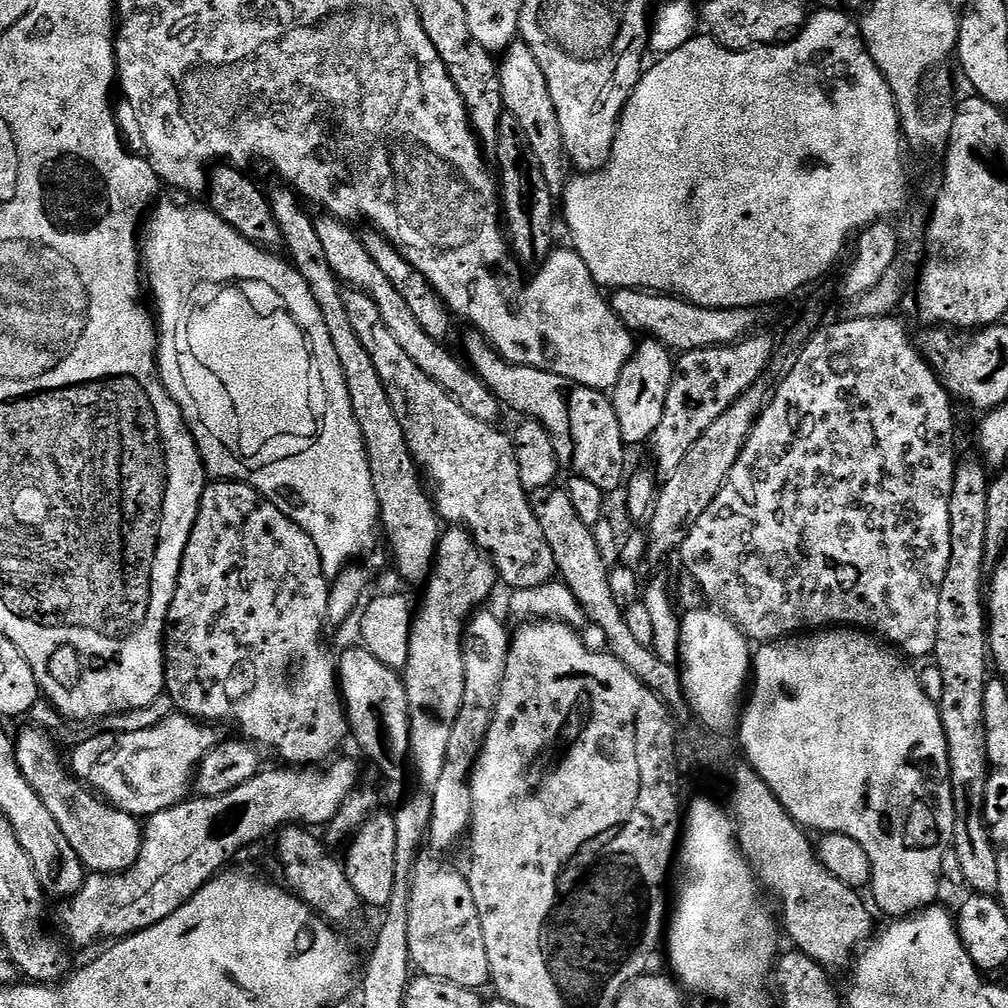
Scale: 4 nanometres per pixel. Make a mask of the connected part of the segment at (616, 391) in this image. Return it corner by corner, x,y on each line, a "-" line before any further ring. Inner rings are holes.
651,338
645,339
634,352
628,365
622,370
615,388
611,389
610,399
618,414
618,426
622,426
625,445
647,445
662,422
666,410
666,394
670,394
674,375
674,356
664,345

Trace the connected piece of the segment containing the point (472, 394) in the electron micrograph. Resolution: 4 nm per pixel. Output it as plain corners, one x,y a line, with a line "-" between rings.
324,214
321,217
316,220
318,238
336,277
355,291
364,292
374,298
374,302
378,302
378,310
382,310
382,320
386,322
386,326
390,326
390,332
397,339
398,346
402,346
402,350
410,354
410,358
417,363
418,370
426,374
426,378
438,382
438,386
442,386
442,390
446,390
446,394
450,394
450,398
454,398
454,402
458,402
458,406
462,406
462,410
466,410
470,418
478,418
478,422
496,424
502,411
499,398
478,379
459,355
456,357
454,353
448,352
447,343
430,338
430,334
426,334
426,330
418,326
418,318
414,318
410,306
406,306
402,299
402,294
398,294
397,288
390,283
390,278
386,278
384,271
374,263
374,258
370,258
361,233
356,233
351,223
336,216

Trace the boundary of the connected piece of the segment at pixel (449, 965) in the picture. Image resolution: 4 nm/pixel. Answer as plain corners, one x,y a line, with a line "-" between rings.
427,858
421,859
419,864
417,865
414,877
412,879
412,898
410,900
410,926
408,927
408,941
410,942
410,954
412,955
412,963
414,965
415,971
417,973
423,974
425,976
429,976
430,978
438,978
439,980
445,980
446,982
454,982
454,986
462,986
463,988
475,988
477,990
483,989
483,984
486,985
491,981
492,978
492,970
490,968
490,954
486,950
486,934
482,930
482,918
478,914
478,906
474,902
474,894
470,890
470,886
468,885
467,875
463,871
455,872
454,869
451,868
448,864
443,864
440,860
427,860

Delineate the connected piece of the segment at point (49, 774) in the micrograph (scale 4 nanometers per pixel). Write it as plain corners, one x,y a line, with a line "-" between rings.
22,729
15,737
15,743
18,766
26,782
46,804
85,869
92,874
121,874
132,868
146,842
145,833
144,836
140,833
141,821
128,812
112,807
99,795
76,796
77,781
65,757
64,760
60,757
55,742
42,729

